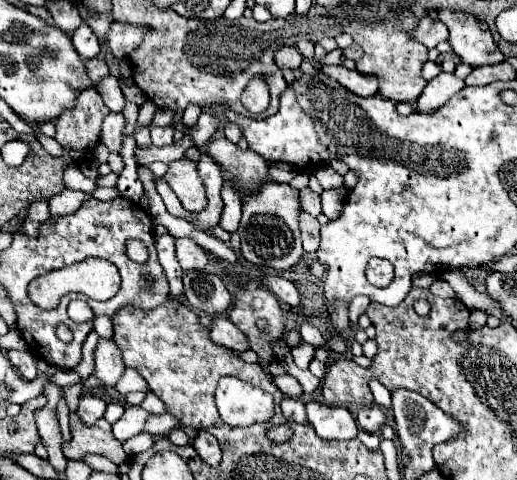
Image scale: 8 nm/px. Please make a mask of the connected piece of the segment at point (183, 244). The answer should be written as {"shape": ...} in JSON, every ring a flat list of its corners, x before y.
{"shape":[[177,239,177,259,185,271,203,271,209,259,205,257,203,249,193,239]]}

